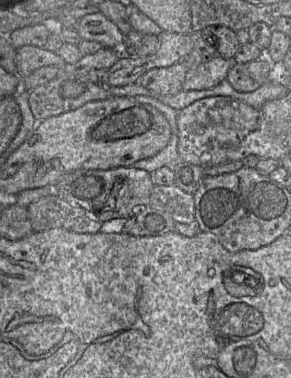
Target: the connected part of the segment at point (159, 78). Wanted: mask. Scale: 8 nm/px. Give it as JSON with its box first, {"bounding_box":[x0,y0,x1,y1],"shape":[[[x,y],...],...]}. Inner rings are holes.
{"bounding_box":[135,62,187,96],"shape":[[[177,62],[168,67],[150,69],[135,83],[158,95],[172,96],[183,90],[187,71],[181,62]]]}

